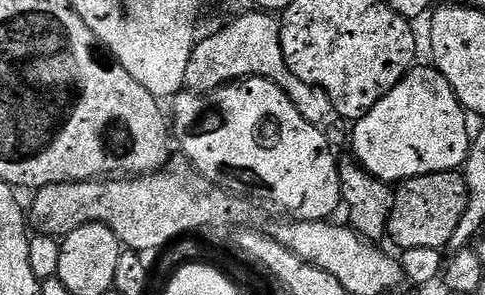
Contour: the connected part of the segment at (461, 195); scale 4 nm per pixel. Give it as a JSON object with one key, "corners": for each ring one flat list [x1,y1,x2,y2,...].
{"corners":[[456,170,407,179,395,190,394,206,390,210,388,241,393,241,398,251,411,248,435,248,444,251,451,236,454,235,455,228,458,227,459,220,463,217,468,199,465,179]]}

